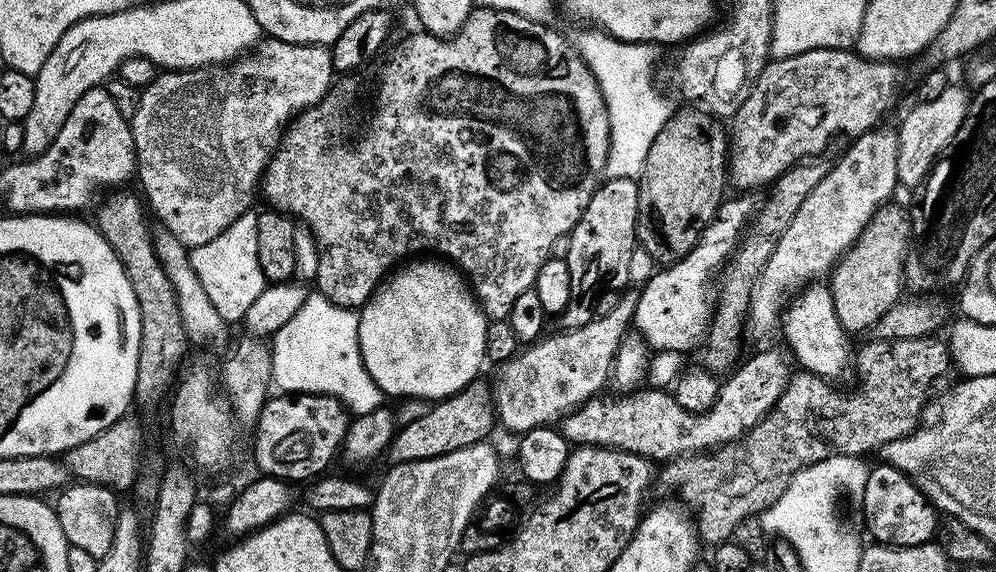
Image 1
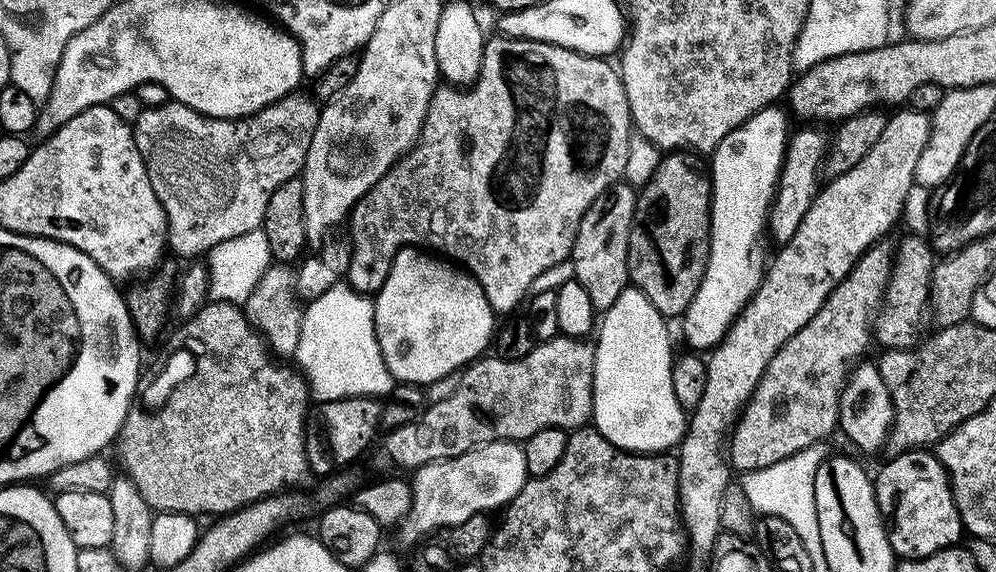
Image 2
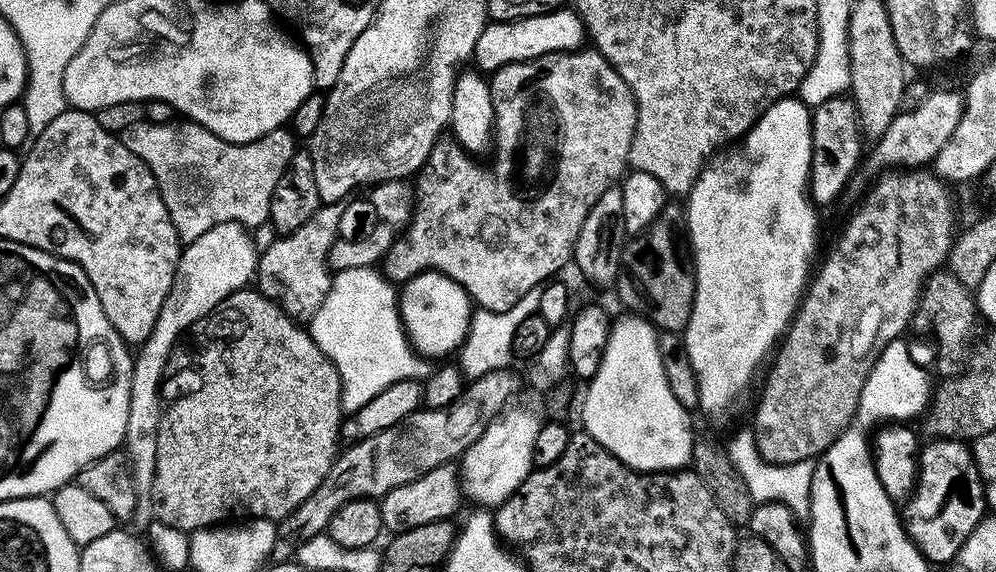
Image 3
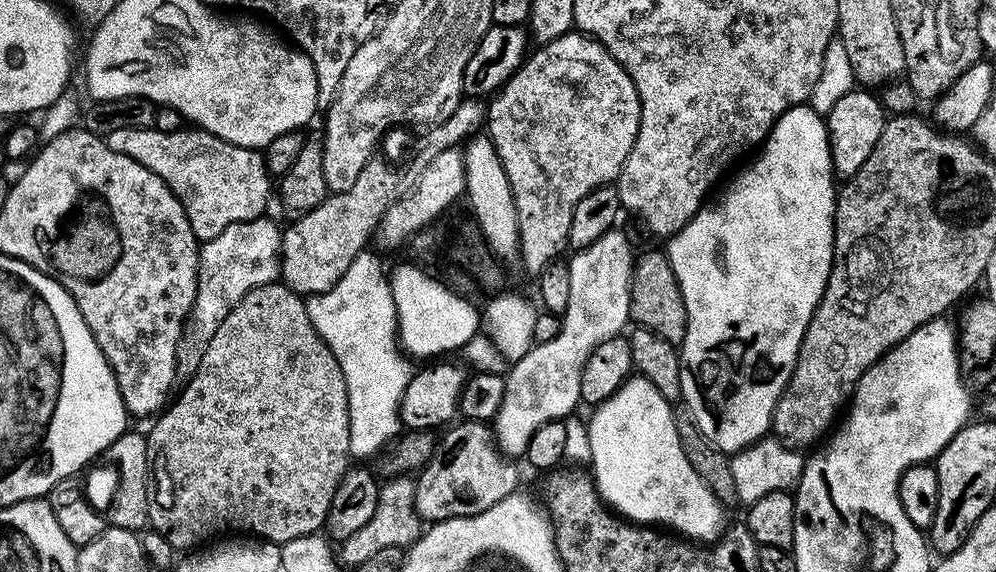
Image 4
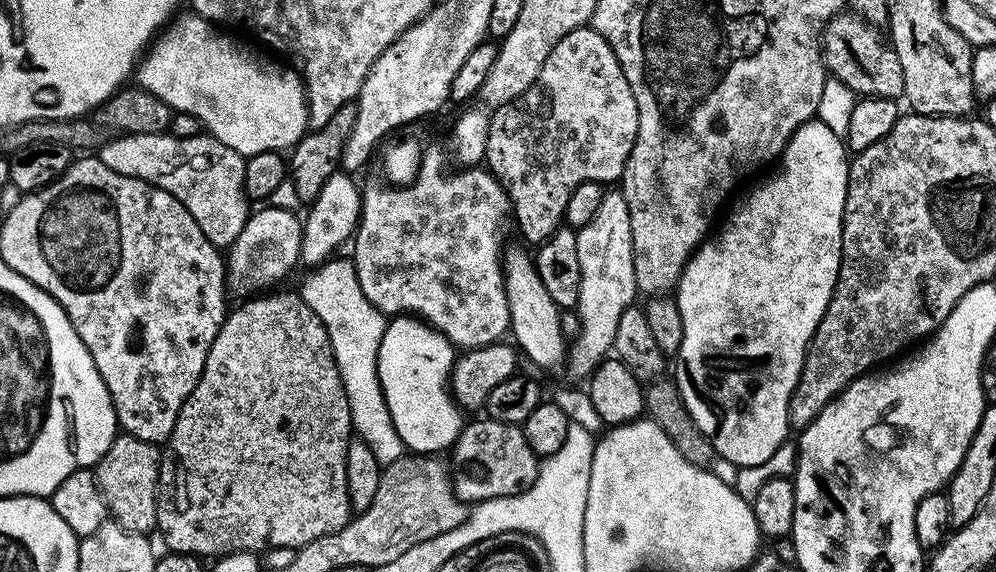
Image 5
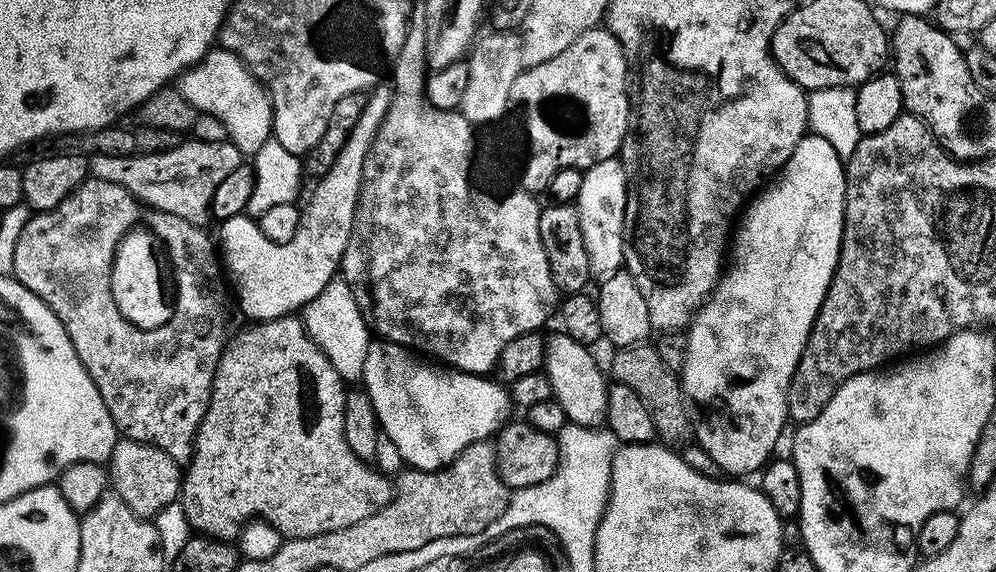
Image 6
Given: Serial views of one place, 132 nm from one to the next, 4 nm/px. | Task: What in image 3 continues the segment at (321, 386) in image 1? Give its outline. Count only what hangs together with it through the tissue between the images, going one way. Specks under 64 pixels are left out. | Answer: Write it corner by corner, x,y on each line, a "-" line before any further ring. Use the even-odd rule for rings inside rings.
375,267
335,273
326,302
322,302
310,322
310,331
313,342
338,370
340,407
345,413
362,410
370,398
382,394
394,382
423,378
430,371
429,361
421,358
408,343
400,321
397,289

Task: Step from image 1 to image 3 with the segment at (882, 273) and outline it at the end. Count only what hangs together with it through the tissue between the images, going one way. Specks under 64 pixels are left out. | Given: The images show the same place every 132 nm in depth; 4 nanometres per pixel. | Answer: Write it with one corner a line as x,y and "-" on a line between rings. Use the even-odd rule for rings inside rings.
941,270
933,272
925,282
916,312
912,315
911,327
920,332
929,332
936,339
936,348
940,351
940,368
945,377
951,378
965,371
969,363
970,352
968,356
964,347
972,336
976,320
978,321
978,305
973,289
962,286
962,282
958,282
952,272

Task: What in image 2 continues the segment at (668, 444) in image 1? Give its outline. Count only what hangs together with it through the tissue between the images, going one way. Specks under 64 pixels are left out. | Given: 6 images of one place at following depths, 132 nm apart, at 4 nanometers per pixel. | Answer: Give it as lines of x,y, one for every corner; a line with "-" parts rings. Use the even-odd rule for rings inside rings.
877,242
867,248
851,270
838,282
836,289
829,294
826,302
790,338
774,358
770,358
770,366
766,366
766,374
758,382
754,394
748,399
736,426
730,433
730,464
737,473
762,470
766,466
774,466
774,462
782,462
782,458
790,458
798,454
798,450
806,450
811,444
820,444
833,431
837,431
840,423
840,395
844,389
844,381
848,373
861,359
860,356
874,340
874,317
879,309
880,301
884,299
884,291
892,273
894,248
890,243

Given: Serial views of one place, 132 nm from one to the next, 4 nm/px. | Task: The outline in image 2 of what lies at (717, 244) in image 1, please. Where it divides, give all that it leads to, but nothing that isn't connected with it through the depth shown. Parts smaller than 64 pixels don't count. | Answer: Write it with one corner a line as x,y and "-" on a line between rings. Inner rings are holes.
800,126
791,133
788,149
784,151
784,161
780,167
780,177
776,183
776,195
772,207
768,210
767,227
770,236
776,239
777,245
782,245
794,238
794,230
802,226
802,218
806,218
806,210
814,202
817,192
822,187
822,165
825,161
829,141
819,132
816,126

